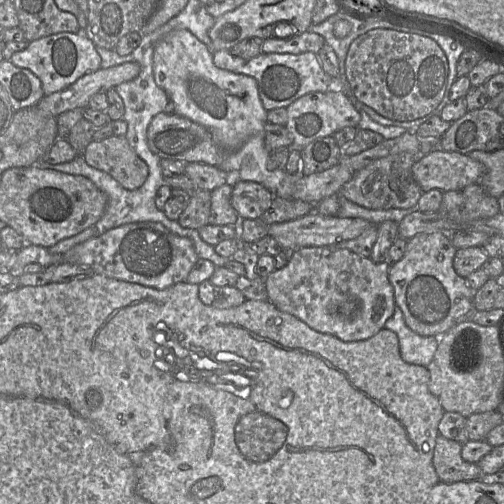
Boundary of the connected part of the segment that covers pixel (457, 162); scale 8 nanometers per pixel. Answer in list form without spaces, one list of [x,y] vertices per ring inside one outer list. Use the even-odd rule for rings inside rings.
[[[434,150],[412,166],[413,178],[423,193],[433,189],[438,189],[442,192],[460,190],[478,183],[484,173],[485,166],[472,159],[468,154],[444,150]]]

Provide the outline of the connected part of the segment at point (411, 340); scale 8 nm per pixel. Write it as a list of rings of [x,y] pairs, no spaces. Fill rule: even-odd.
[[[397,305],[384,328],[397,335],[400,355],[405,362],[425,367],[430,364],[437,350],[439,337],[420,336],[413,332],[406,325],[403,313]]]

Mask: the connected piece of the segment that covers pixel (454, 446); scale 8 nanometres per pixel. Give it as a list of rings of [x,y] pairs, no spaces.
[[[440,434],[437,436],[432,464],[440,481],[453,483],[480,480],[483,473],[478,464],[467,462],[461,456],[463,444]]]

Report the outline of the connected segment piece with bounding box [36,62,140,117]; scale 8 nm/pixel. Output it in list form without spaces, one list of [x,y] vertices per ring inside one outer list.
[[[126,62],[109,68],[100,68],[89,72],[66,88],[44,95],[37,107],[57,117],[67,110],[89,107],[90,98],[99,92],[107,92],[122,82],[138,76],[140,65],[137,62]]]

